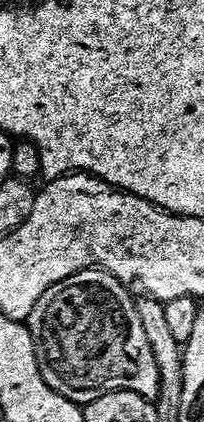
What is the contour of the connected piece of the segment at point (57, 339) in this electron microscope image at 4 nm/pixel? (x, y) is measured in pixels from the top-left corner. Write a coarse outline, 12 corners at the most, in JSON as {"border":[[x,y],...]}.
{"border":[[63,285],[29,326],[49,389],[158,400],[145,329],[103,287]]}

